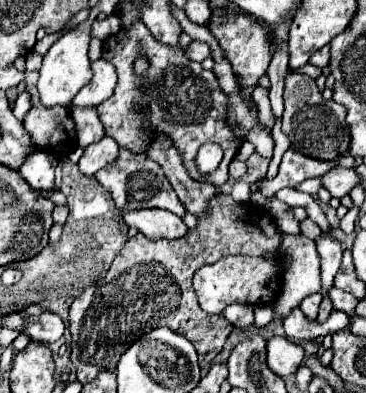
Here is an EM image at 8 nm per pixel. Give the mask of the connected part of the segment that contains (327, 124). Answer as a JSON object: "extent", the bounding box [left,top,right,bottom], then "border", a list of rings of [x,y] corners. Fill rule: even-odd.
{"extent":[282,71,350,161],"border":[[[288,71],[286,89],[284,89],[284,117],[282,131],[292,141],[292,149],[322,161],[334,161],[350,151],[350,131],[346,129],[346,107],[330,99],[330,107],[322,107],[324,99],[316,83],[300,73]]]}

